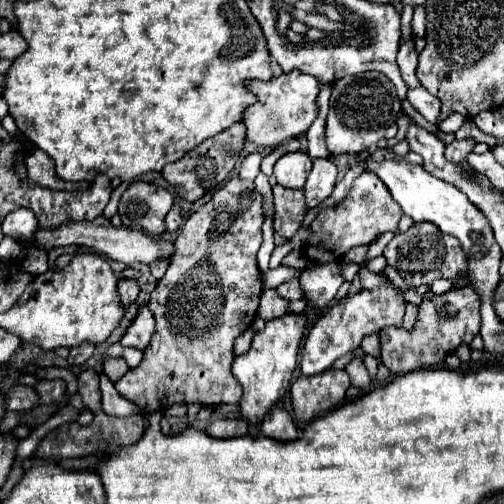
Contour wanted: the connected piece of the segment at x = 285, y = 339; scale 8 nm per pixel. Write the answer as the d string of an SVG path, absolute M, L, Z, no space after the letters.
M284 314L280 318L274 318L274 320L266 322L266 328L254 336L250 352L244 356L238 356L232 362L232 374L244 390L244 394L240 398L240 414L244 420L250 422L248 436L252 436L252 438L260 436L258 426L260 426L264 414L272 406L276 406L282 400L282 396L286 394L286 390L290 388L290 378L296 368L304 328L306 328L306 320L300 314Z

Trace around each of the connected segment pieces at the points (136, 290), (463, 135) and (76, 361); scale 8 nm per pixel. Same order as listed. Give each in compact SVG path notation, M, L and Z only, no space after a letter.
M120 280L118 284L120 296L122 296L122 304L134 304L138 294L140 294L140 284L136 280Z
M466 120L463 123L461 128L455 133L455 137L459 140L472 138L477 143L486 143L490 147L497 144L497 139L494 136L481 132L471 120Z
M83 342L80 346L70 349L67 360L70 365L80 366L92 356L94 350L94 345Z

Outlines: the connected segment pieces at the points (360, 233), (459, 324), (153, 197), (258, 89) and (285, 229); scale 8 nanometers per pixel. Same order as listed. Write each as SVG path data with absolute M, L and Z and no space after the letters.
M364 172L352 182L352 188L348 190L342 202L330 208L322 208L316 214L316 218L310 224L306 256L316 264L340 262L348 250L356 246L368 246L384 232L396 232L400 218L402 218L402 208L398 208L398 204L390 200L386 186L376 176L370 176L370 172Z
M452 288L442 296L434 296L428 292L424 302L420 304L420 316L416 330L406 332L404 328L384 328L380 332L382 342L382 364L392 374L406 374L412 370L428 368L440 364L448 352L452 352L458 344L470 344L472 338L480 332L480 296L474 288Z
M134 182L120 198L118 214L126 228L142 228L150 236L166 230L164 218L174 204L174 196L156 184Z
M302 72L282 74L268 82L254 80L250 82L250 90L258 96L258 102L250 106L244 114L246 140L258 146L278 146L284 140L304 134L318 116L318 106L316 106L316 96L320 92L318 82Z
M276 184L272 188L276 216L274 216L274 232L282 238L290 240L298 230L306 214L306 206L302 200L302 190L288 190Z

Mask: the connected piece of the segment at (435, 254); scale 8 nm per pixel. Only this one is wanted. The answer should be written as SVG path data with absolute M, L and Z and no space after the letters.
M422 222L412 224L404 234L396 234L384 248L384 256L388 264L394 266L400 272L400 276L416 288L422 284L432 284L438 278L454 282L468 274L466 266L468 254L462 250L458 238L442 234L438 228L422 228Z

